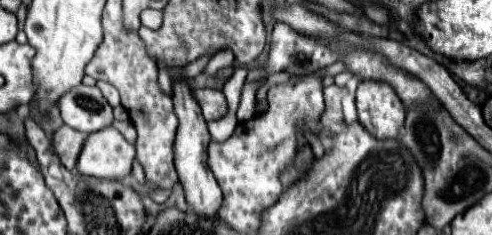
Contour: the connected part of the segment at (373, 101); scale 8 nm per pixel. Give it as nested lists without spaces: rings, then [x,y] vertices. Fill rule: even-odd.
[[[359,82],[355,92],[357,114],[363,128],[377,140],[397,140],[405,124],[405,106],[389,86]]]

